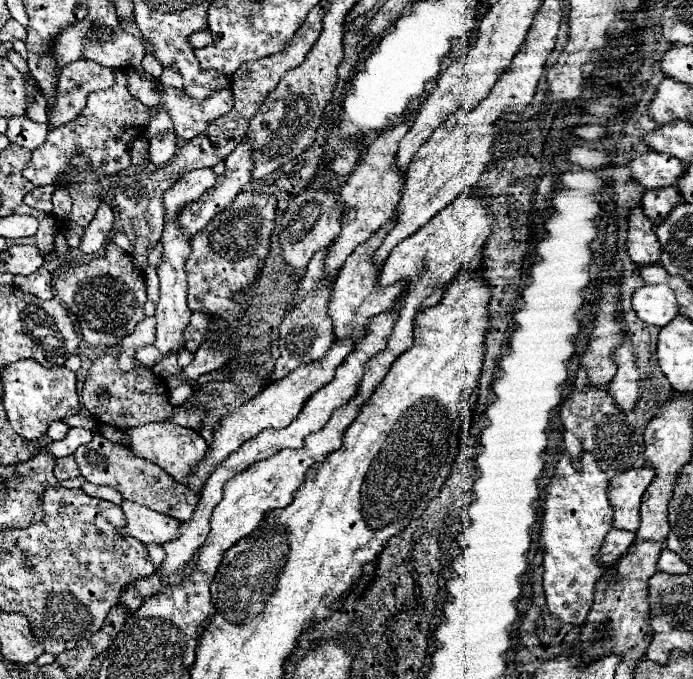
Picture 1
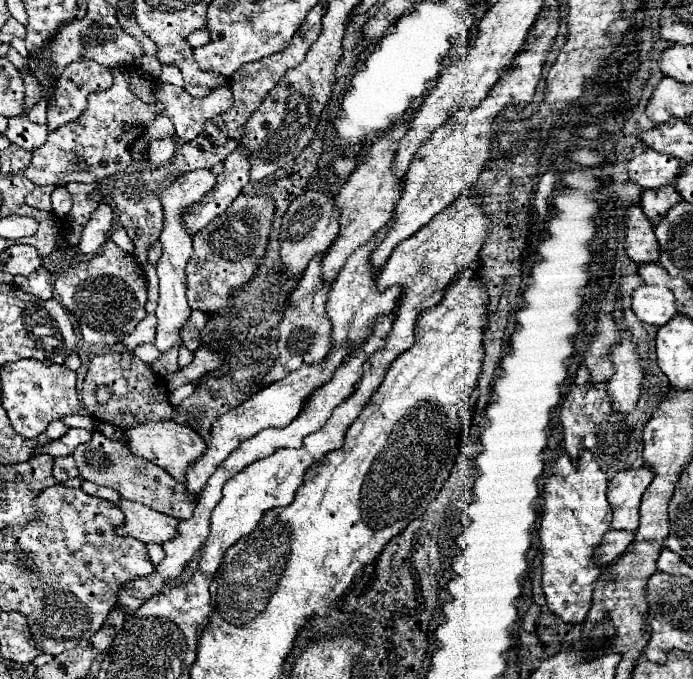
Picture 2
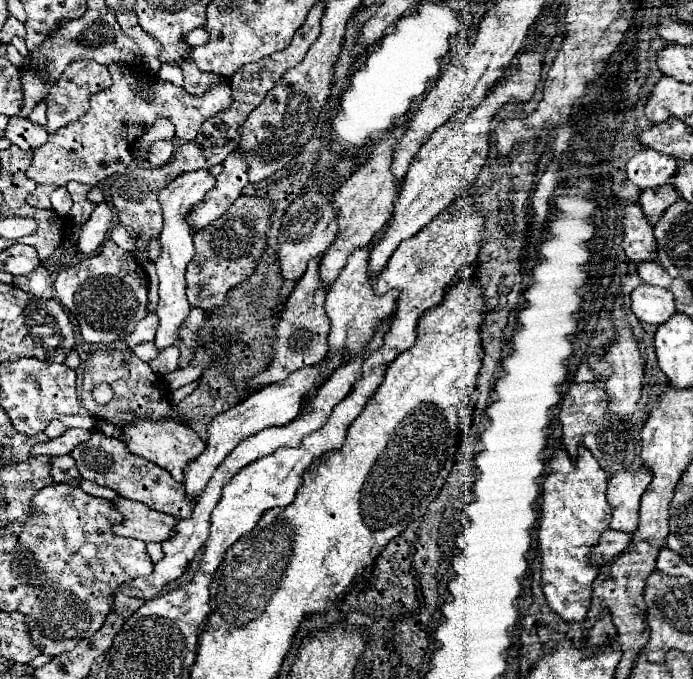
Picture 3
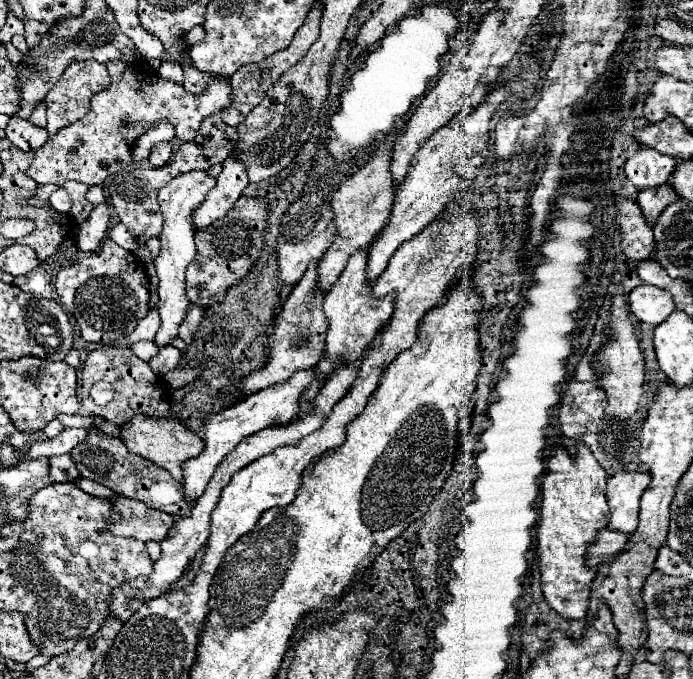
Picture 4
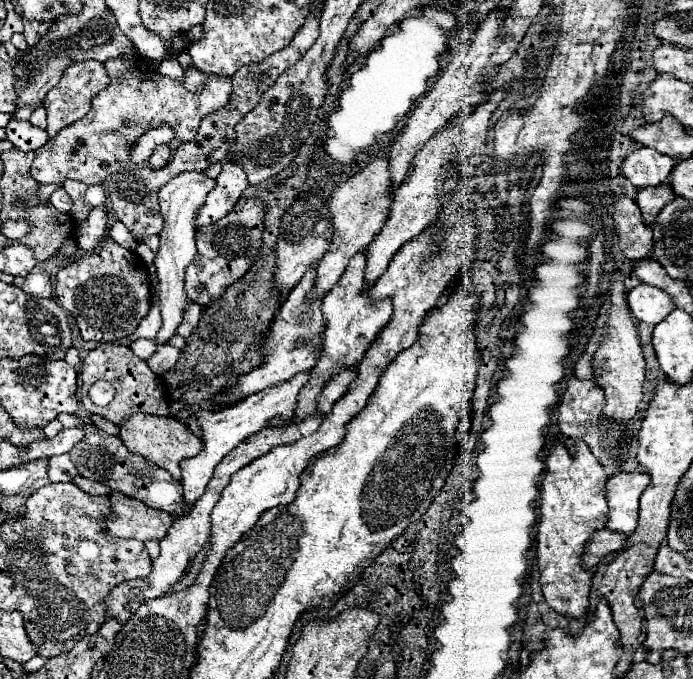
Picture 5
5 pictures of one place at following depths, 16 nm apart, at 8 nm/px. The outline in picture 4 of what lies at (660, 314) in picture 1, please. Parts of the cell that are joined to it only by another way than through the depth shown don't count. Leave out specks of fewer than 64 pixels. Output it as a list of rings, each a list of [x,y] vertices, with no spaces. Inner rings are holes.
[[[640,284],[630,292],[630,310],[640,322],[658,326],[676,310],[676,306],[668,290]]]

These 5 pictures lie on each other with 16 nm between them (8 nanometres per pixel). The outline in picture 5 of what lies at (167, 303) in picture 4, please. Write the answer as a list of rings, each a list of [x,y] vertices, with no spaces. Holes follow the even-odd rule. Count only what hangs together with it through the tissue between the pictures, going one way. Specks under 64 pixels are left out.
[[[184,172],[176,178],[172,178],[164,188],[158,192],[160,210],[164,216],[164,230],[160,232],[160,252],[156,256],[156,272],[160,278],[158,290],[160,290],[160,314],[162,314],[162,328],[158,330],[156,344],[168,344],[172,336],[176,336],[176,330],[182,322],[182,316],[186,312],[186,292],[184,292],[184,270],[196,256],[196,244],[194,244],[194,216],[196,210],[204,204],[206,194],[214,188],[214,180],[208,178],[204,172]]]

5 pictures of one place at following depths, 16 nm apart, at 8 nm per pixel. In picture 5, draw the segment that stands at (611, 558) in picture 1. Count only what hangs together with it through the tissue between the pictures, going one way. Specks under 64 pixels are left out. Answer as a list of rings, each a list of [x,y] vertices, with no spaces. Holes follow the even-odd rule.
[[[600,530],[596,532],[594,540],[588,544],[586,554],[584,554],[584,566],[586,568],[596,568],[602,558],[606,558],[608,554],[620,552],[626,544],[626,534],[620,532],[612,532],[612,530]]]

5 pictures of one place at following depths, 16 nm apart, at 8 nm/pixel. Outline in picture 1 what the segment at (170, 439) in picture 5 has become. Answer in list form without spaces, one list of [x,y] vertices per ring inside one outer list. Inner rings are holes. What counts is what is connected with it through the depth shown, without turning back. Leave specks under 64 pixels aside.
[[[150,422],[146,426],[128,430],[128,434],[132,440],[130,450],[138,458],[144,458],[144,460],[150,460],[152,464],[158,464],[164,472],[168,472],[180,484],[188,484],[188,476],[192,474],[196,462],[200,462],[208,450],[208,444],[204,446],[204,438],[200,438],[194,430],[176,426],[172,422]]]

